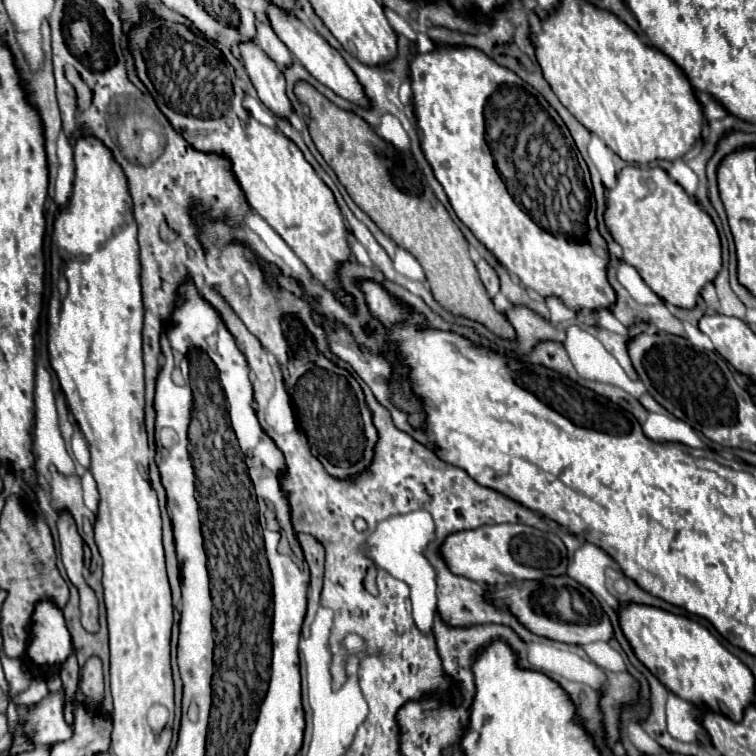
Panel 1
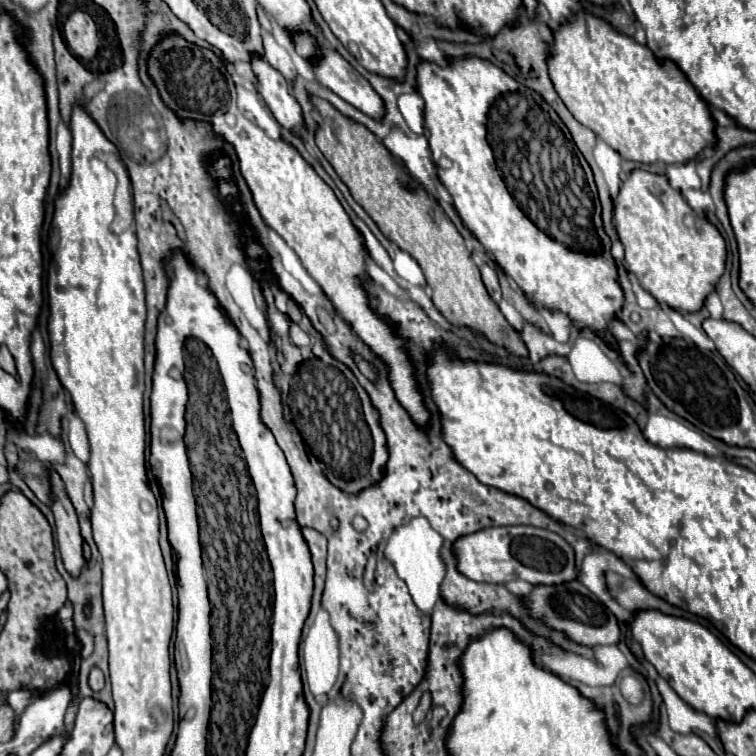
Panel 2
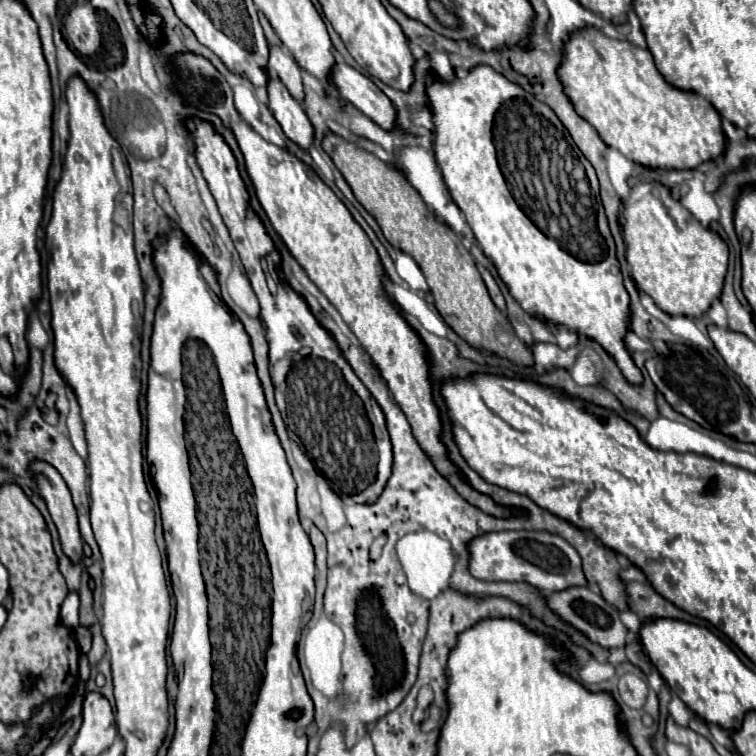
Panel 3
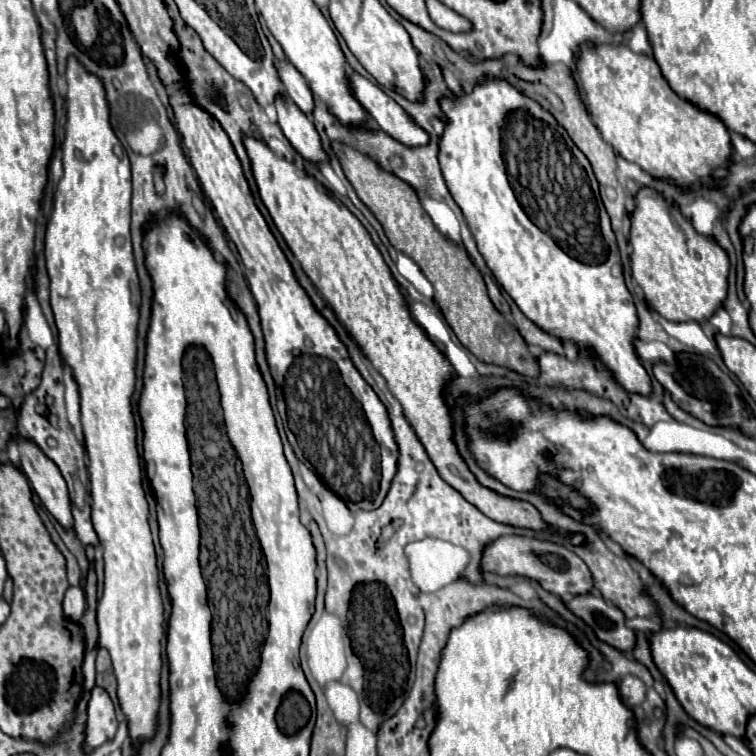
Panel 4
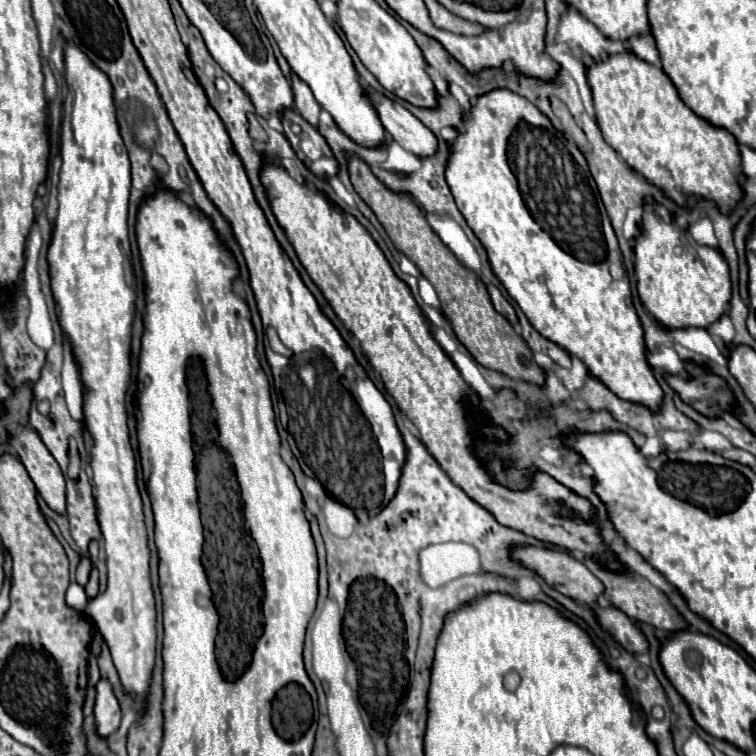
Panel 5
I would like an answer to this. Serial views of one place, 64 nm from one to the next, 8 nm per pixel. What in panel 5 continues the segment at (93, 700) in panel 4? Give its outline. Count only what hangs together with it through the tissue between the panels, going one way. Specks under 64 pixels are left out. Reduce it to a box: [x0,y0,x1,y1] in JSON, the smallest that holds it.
[94,680,120,738]

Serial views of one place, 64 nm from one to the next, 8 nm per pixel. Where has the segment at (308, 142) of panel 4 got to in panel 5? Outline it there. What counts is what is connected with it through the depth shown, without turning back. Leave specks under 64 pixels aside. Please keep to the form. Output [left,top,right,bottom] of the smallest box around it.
[280,108,338,178]

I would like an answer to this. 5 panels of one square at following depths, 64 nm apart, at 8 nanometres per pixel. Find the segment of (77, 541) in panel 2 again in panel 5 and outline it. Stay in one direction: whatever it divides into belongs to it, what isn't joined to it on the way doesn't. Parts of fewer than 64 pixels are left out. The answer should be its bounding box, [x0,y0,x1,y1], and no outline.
[12,428,66,516]

